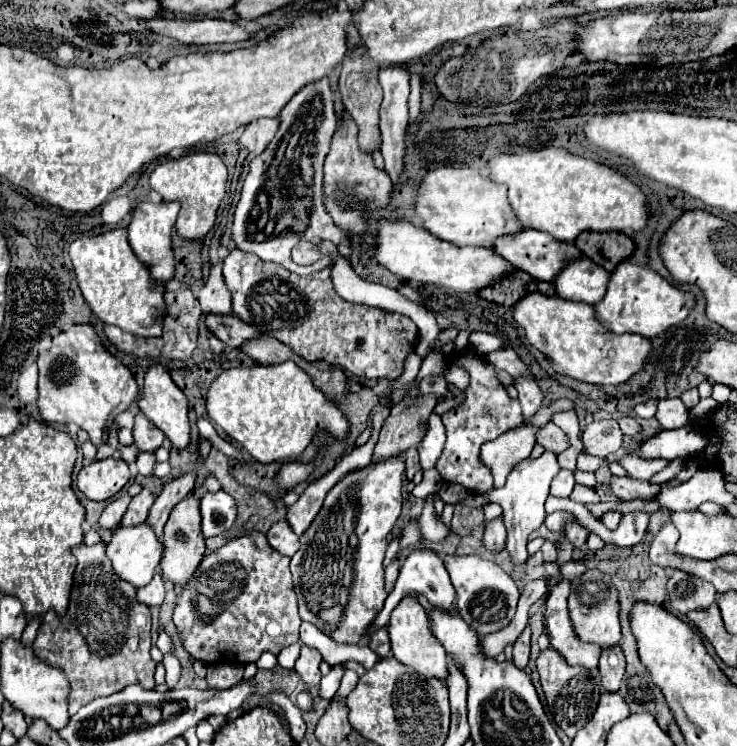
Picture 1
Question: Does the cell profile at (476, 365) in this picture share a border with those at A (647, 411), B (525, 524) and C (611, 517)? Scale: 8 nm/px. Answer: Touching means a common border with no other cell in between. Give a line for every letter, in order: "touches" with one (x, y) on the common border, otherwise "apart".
A: apart
B: touches (481, 494)
C: apart

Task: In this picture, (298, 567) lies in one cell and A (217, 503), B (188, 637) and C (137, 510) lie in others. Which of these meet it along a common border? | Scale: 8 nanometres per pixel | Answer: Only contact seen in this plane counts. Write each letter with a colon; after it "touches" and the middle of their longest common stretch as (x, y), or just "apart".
A: apart
B: touches (294, 589)
C: apart

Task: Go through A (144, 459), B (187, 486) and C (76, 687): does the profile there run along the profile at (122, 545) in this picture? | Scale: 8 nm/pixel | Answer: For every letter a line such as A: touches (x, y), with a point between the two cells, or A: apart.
A: apart
B: touches (153, 530)
C: touches (116, 571)

